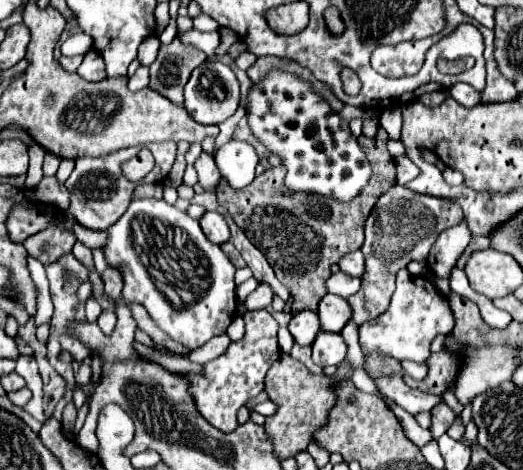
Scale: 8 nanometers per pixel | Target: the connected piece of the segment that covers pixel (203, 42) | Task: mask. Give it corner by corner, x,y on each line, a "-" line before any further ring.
188,29
188,31
178,31
178,39
184,45
192,45
200,51
204,51
206,55
214,55
214,49
220,45
220,33
212,31
212,33
202,33
196,29

